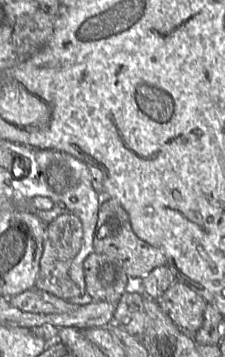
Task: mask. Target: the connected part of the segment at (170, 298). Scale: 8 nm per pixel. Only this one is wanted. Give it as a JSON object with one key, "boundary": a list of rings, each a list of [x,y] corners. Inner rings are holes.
{"boundary":[[[176,281],[156,302],[182,331],[194,335],[202,326],[207,302],[187,284]]]}

